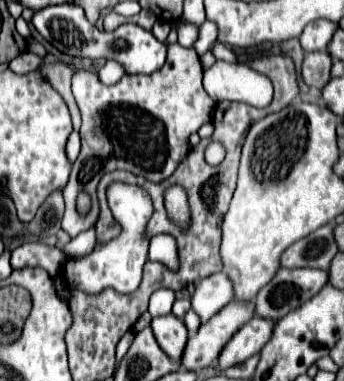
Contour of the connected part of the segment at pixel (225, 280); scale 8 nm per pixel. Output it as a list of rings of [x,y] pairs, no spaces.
[[[224,272],[212,274],[194,286],[190,300],[192,310],[200,316],[202,322],[206,322],[232,300],[232,282]]]

